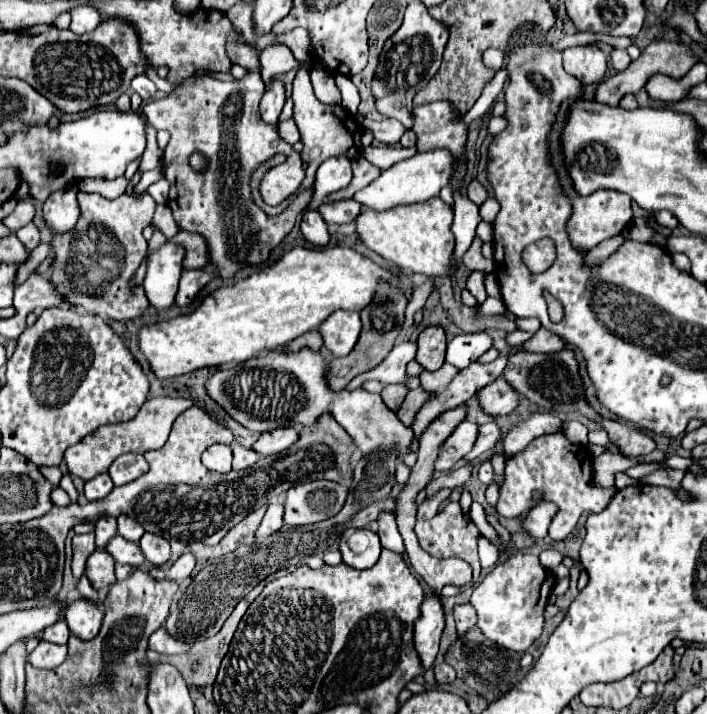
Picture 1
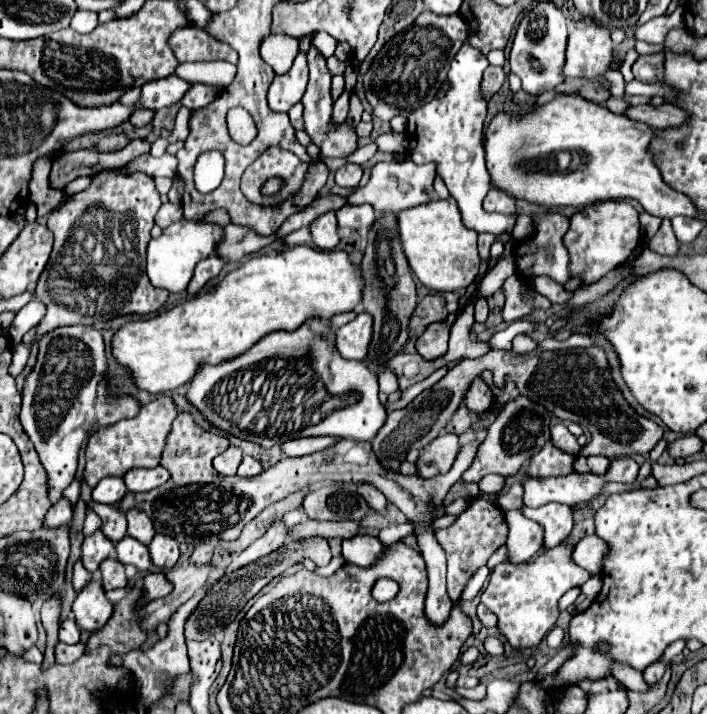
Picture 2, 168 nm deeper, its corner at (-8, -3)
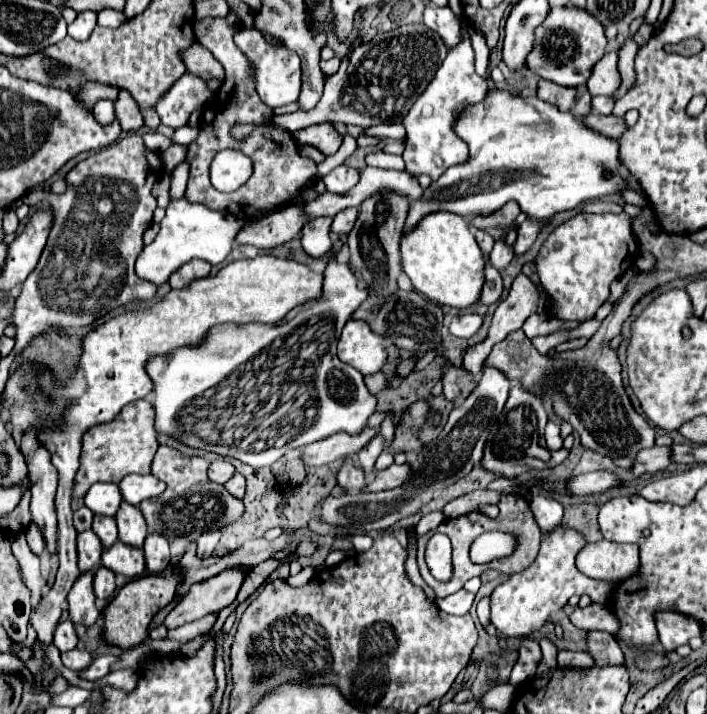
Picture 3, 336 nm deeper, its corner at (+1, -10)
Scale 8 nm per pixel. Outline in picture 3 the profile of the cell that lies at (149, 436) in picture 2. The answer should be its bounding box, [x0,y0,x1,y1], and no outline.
[73,399,159,499]

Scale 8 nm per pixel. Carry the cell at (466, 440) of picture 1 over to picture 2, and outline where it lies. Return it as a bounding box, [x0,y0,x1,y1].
[418,432,460,478]

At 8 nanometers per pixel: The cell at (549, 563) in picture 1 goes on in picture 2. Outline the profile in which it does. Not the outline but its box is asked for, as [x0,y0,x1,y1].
[570,534,606,574]

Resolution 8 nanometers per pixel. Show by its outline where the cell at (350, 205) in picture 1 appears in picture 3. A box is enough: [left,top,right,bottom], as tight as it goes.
[331,207,357,233]

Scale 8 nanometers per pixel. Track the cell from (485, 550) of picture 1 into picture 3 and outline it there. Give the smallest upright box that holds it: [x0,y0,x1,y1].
[435,589,475,615]

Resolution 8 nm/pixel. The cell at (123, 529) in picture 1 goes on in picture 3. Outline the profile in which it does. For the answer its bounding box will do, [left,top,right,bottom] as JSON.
[115,501,147,549]

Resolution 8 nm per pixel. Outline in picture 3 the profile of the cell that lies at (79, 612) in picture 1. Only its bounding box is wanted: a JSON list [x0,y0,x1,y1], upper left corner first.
[69,571,99,625]

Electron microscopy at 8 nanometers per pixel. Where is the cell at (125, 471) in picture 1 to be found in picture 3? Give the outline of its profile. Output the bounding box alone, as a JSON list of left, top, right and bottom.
[119,475,165,505]

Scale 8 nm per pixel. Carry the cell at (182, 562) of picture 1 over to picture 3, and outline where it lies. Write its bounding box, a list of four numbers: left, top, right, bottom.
[197,529,223,559]

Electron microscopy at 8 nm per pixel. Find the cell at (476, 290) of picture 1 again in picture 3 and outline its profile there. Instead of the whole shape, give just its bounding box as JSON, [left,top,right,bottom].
[449,313,481,339]

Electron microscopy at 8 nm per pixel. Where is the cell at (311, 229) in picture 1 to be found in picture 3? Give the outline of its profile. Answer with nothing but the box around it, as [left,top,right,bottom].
[301,217,331,257]

